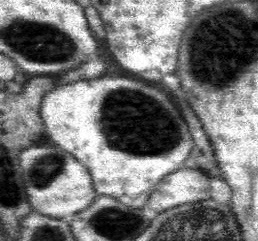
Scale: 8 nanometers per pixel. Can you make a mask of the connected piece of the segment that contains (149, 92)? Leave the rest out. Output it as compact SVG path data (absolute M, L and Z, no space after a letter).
M105 74L58 85L43 95L39 114L46 136L88 168L96 193L136 209L146 206L151 193L169 173L184 167L184 161L195 146L189 125L172 102L169 92L122 75Z

